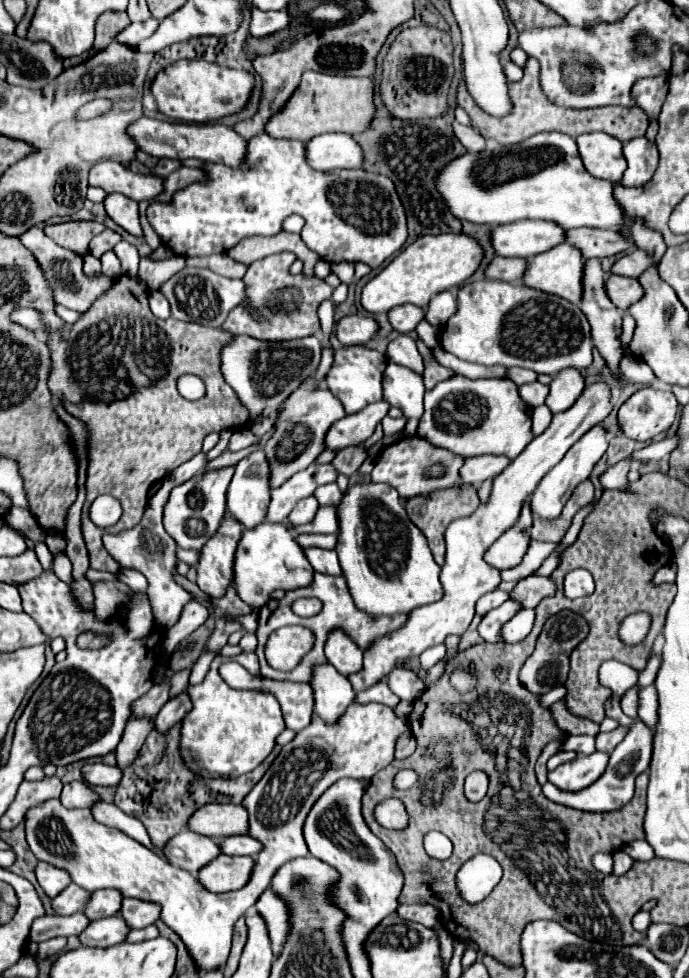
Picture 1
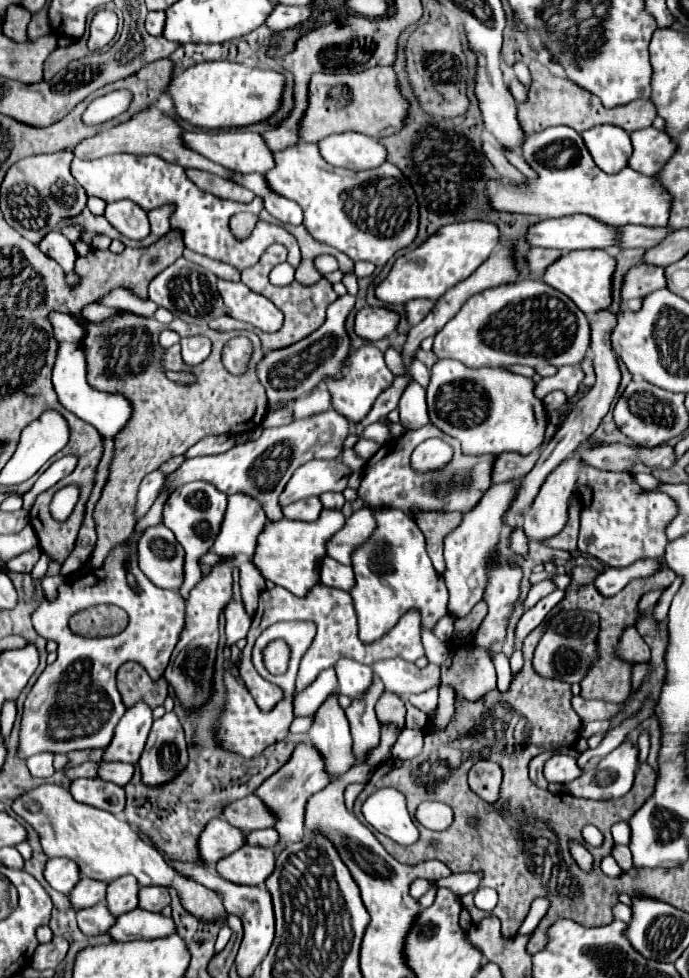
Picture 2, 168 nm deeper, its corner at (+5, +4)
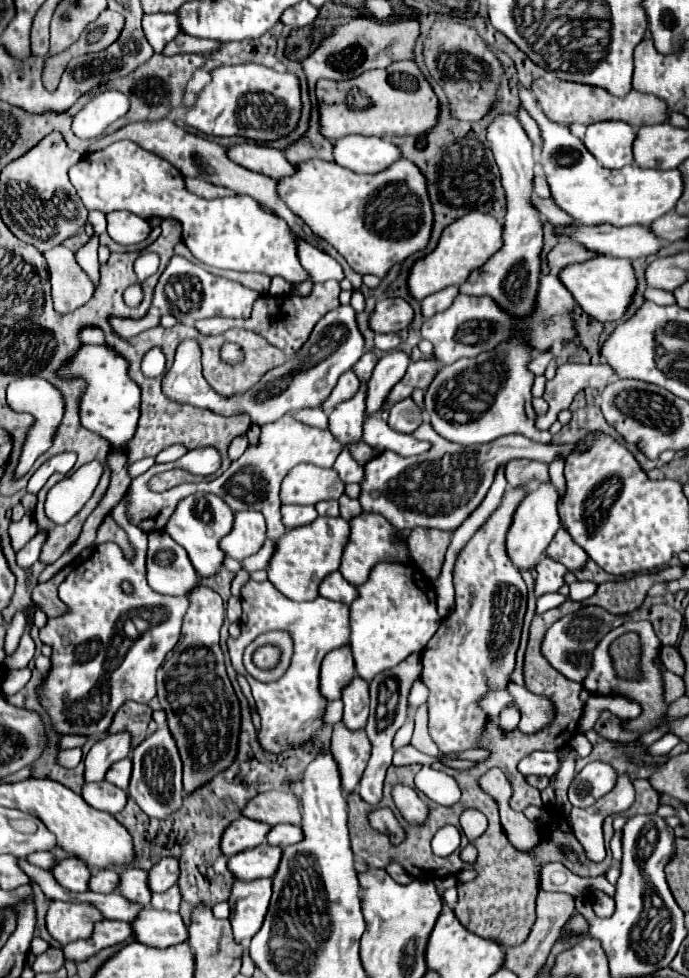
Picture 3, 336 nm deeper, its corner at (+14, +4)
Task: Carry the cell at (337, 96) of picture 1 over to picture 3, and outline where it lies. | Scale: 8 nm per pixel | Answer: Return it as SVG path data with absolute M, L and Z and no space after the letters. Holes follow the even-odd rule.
M394 62L384 70L368 70L350 80L318 80L316 98L320 112L320 132L328 140L342 138L346 134L364 134L364 136L422 136L428 128L436 124L438 118L438 100L424 80L422 72L414 62ZM394 72L404 72L416 78L418 90L398 90L388 82L388 76Z

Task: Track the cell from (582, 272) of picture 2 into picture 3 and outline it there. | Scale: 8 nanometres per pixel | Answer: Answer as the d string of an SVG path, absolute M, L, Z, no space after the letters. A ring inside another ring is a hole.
M594 256L582 264L572 264L570 268L562 268L558 272L558 278L562 278L562 284L566 286L568 292L572 292L580 308L598 322L618 320L624 314L626 306L630 304L630 298L636 288L634 270L632 270L630 260L626 258Z

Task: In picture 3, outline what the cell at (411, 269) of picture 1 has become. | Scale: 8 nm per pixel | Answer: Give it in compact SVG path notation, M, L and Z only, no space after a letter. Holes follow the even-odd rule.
M472 212L470 216L456 220L454 224L442 230L438 246L412 264L406 280L408 294L416 300L422 300L428 294L434 294L446 286L460 286L468 278L470 270L482 266L500 246L502 246L502 226L492 216Z

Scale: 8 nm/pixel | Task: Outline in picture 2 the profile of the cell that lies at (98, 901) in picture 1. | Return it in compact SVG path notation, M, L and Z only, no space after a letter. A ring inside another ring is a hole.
M121 876L109 884L107 906L113 916L121 916L139 906L139 882L135 876Z

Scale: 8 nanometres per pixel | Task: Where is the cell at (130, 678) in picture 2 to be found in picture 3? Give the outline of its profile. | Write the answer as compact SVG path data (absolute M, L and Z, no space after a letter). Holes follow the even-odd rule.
M126 702L114 716L114 722L108 732L120 732L128 730L132 734L132 746L140 744L146 738L146 728L152 718L152 708L138 704L138 702Z

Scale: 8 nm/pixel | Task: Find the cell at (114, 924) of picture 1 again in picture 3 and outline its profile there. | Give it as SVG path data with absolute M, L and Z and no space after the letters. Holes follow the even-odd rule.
M150 906L142 908L142 914L138 914L138 920L130 922L130 928L134 928L136 942L154 948L168 948L188 940L180 914L154 910Z

